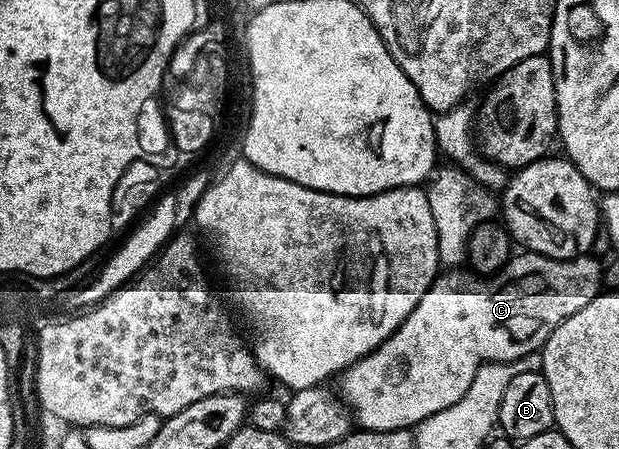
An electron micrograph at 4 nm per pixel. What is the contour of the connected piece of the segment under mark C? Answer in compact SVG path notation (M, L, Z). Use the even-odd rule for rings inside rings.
M524 250L522 253L512 254L511 260L497 272L496 275L480 277L467 269L447 269L436 278L431 288L417 301L413 313L405 317L405 321L392 335L377 349L370 351L365 357L357 360L352 367L346 367L338 376L338 394L344 404L353 412L353 419L365 431L406 431L419 426L421 421L433 417L433 413L441 413L441 409L449 409L449 405L457 405L461 397L465 397L465 389L473 385L473 377L482 363L512 363L515 359L523 359L526 355L534 355L542 348L544 341L573 313L585 309L589 301L596 299L603 287L603 267L597 260L591 259L590 254L577 255L574 259L550 259L544 255L536 255L534 251Z

